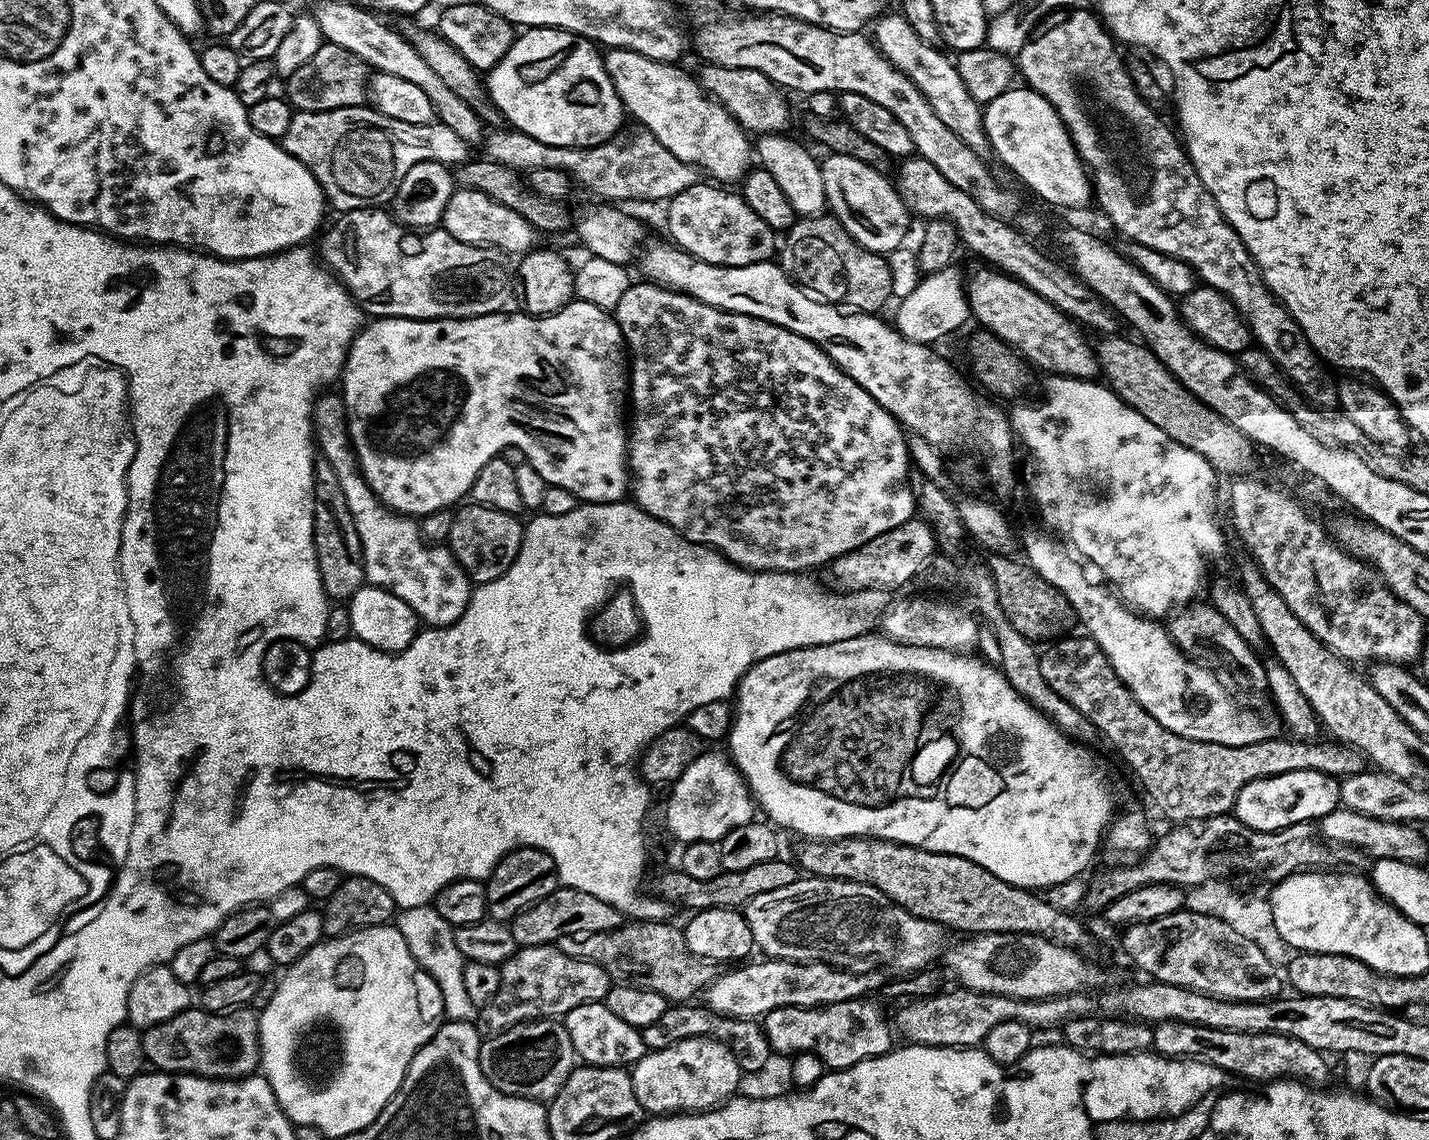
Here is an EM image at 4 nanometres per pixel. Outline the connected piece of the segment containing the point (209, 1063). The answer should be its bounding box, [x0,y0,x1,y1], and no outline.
[142,1006,260,1080]

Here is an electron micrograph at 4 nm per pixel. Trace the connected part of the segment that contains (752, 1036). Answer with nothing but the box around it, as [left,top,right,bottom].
[640,1002,773,1073]

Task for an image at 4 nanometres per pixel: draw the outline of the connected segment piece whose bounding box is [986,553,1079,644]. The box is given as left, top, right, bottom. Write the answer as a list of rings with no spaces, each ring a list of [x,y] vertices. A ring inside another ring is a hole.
[[[991,553],[986,560],[996,584],[999,603],[1010,625],[1035,644],[1044,644],[1069,635],[1079,625],[1077,612],[1057,587],[1050,585],[1026,562],[1003,553]]]

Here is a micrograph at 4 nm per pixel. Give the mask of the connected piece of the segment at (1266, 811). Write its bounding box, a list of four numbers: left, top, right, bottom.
[1234,770,1341,832]

